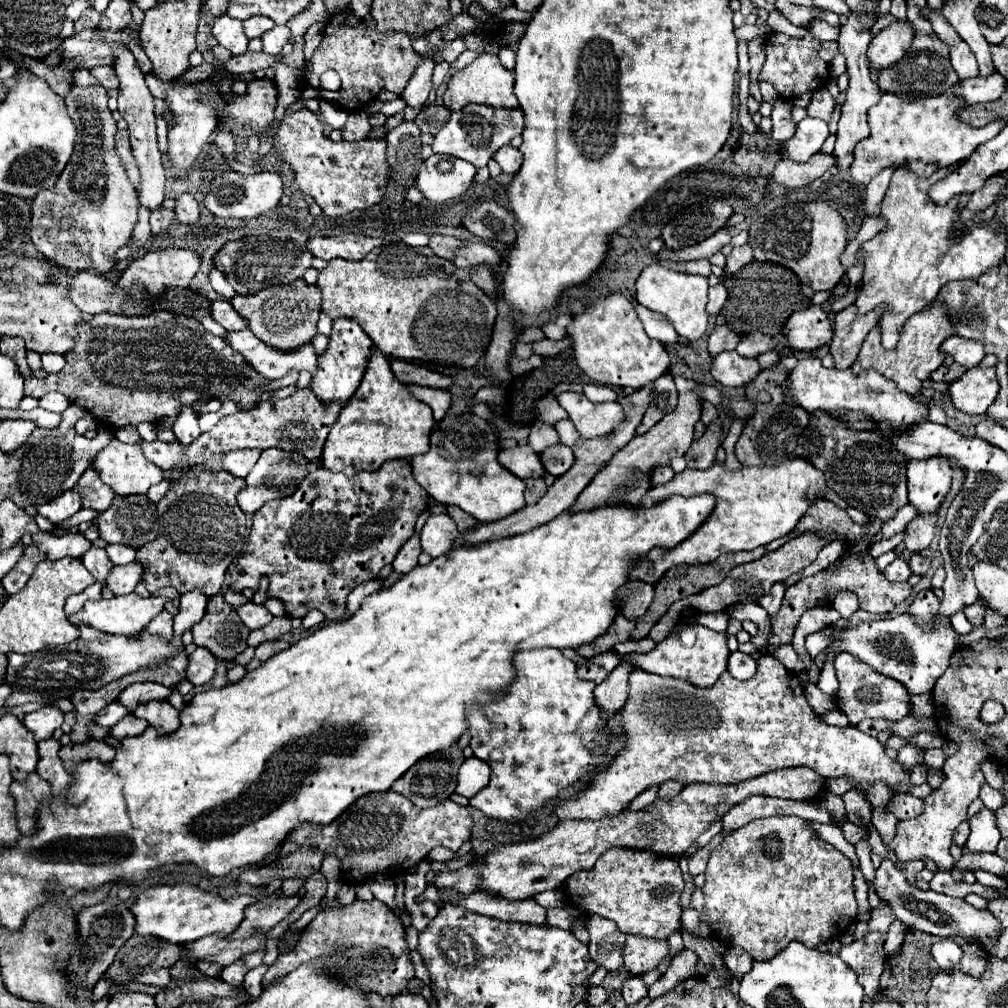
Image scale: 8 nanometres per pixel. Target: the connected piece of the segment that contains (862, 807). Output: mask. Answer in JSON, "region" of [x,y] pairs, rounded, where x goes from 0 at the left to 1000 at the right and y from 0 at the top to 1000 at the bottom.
{"region":[[[844,784],[836,788],[836,794],[842,808],[840,813],[858,821],[864,815],[864,798],[858,794],[858,790],[852,788],[852,784]]]}

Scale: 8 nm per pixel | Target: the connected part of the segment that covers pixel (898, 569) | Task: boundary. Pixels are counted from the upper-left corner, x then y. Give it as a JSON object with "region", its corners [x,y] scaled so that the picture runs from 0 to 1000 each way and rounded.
{"region":[[[888,554],[876,567],[880,571],[882,577],[900,577],[900,573],[904,571],[904,565],[900,563],[900,558],[896,554]]]}

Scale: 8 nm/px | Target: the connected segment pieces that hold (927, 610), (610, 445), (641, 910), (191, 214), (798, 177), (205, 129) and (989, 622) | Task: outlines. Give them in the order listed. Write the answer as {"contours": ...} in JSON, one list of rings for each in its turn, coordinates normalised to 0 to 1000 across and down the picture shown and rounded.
{"contours":[[[[914,585],[900,607],[904,607],[904,611],[912,611],[912,615],[924,615],[924,611],[932,607],[932,593],[926,589],[926,585]]],[[[646,379],[646,381],[640,381],[640,383],[636,383],[636,385],[632,385],[626,393],[616,393],[616,395],[612,395],[612,399],[614,399],[614,401],[618,403],[618,407],[620,407],[620,419],[614,421],[614,423],[606,429],[606,433],[602,431],[602,433],[598,433],[598,435],[578,437],[578,435],[572,431],[570,423],[566,421],[566,417],[557,417],[557,419],[553,419],[553,421],[551,421],[551,427],[557,431],[557,433],[555,433],[557,438],[559,438],[561,442],[564,442],[564,444],[568,446],[568,450],[570,450],[570,460],[566,462],[566,466],[561,468],[559,472],[555,472],[555,474],[549,478],[549,482],[545,482],[543,490],[541,490],[531,502],[521,502],[521,504],[513,506],[511,510],[507,510],[507,512],[495,516],[495,518],[475,520],[471,526],[467,526],[467,528],[455,532],[455,534],[449,538],[449,542],[451,542],[451,544],[455,544],[455,542],[475,542],[475,540],[485,538],[485,536],[495,536],[495,534],[505,534],[505,532],[521,530],[521,528],[525,528],[525,526],[529,526],[529,524],[533,524],[533,522],[537,522],[537,520],[543,520],[545,516],[549,516],[549,514],[555,512],[557,508],[561,508],[561,506],[572,496],[572,492],[576,490],[576,486],[586,478],[586,474],[594,468],[594,464],[596,464],[600,458],[604,458],[606,452],[608,452],[612,446],[616,446],[616,444],[630,433],[630,425],[632,425],[632,421],[636,419],[636,415],[638,415],[638,411],[640,411],[640,405],[642,405],[644,399],[646,399],[646,393],[648,393],[648,379]]],[[[606,841],[602,843],[586,863],[572,865],[561,873],[563,895],[580,907],[592,907],[596,911],[608,913],[618,927],[632,927],[650,933],[662,933],[668,925],[676,923],[676,885],[678,885],[678,867],[674,855],[644,843],[628,841]]],[[[180,192],[176,196],[176,206],[174,206],[176,218],[182,222],[193,222],[197,218],[197,202],[189,192]]],[[[809,153],[809,155],[805,155],[805,159],[801,159],[797,163],[789,163],[779,157],[779,159],[771,161],[765,177],[771,183],[779,185],[781,188],[789,188],[789,187],[803,185],[824,165],[828,165],[828,155],[824,155],[824,153]]],[[[146,73],[144,79],[146,79],[150,93],[154,97],[162,97],[168,105],[168,111],[172,115],[172,123],[168,125],[168,151],[166,153],[168,153],[172,167],[178,173],[182,173],[191,165],[191,161],[197,155],[199,147],[203,145],[205,137],[215,127],[211,103],[217,103],[219,91],[213,83],[207,83],[207,81],[201,81],[201,83],[168,83],[166,81],[164,83],[164,81],[156,79],[152,73]]],[[[973,593],[977,600],[978,610],[977,610],[977,619],[975,619],[975,623],[979,623],[979,625],[983,625],[983,623],[991,623],[991,621],[995,621],[997,617],[999,617],[999,613],[993,613],[993,611],[987,611],[987,607],[979,601],[977,595]]]]}

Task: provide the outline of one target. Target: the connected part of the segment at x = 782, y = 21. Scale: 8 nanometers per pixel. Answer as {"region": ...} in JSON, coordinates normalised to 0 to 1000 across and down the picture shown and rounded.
{"region":[[[765,12],[761,18],[761,24],[769,30],[769,32],[777,32],[777,34],[785,34],[787,38],[797,38],[797,34],[801,34],[801,28],[793,28],[787,26],[775,12]]]}

